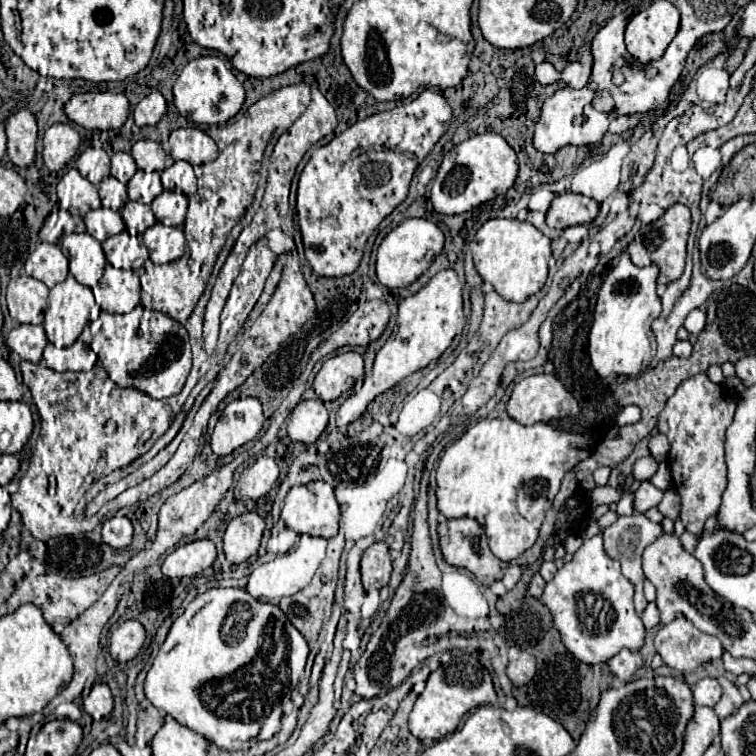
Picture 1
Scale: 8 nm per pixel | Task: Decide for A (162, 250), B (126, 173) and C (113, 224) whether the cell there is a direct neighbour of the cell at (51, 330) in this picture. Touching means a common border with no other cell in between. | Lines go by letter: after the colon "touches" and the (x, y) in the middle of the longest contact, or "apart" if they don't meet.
A: apart
B: apart
C: apart

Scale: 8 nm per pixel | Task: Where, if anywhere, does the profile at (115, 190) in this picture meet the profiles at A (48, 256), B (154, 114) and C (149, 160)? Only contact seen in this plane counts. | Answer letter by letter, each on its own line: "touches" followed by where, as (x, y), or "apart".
A: apart
B: apart
C: apart

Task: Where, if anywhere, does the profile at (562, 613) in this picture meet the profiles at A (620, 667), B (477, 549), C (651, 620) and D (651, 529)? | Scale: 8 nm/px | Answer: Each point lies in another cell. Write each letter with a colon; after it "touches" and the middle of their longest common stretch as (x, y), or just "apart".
A: touches (619, 651)
B: apart
C: touches (643, 624)
D: touches (623, 574)

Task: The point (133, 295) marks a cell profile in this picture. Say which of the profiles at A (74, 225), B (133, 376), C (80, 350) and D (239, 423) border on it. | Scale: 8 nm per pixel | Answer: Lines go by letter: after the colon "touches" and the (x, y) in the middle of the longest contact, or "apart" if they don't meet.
A: apart
B: touches (120, 313)
C: apart
D: apart

